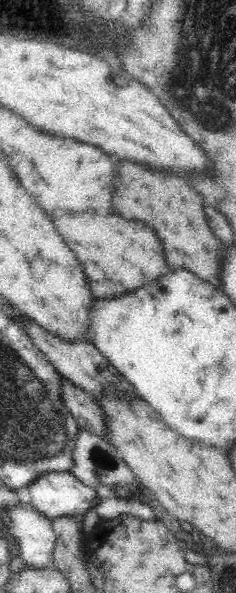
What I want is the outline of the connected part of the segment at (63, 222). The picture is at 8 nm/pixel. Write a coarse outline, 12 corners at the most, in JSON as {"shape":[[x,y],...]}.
{"shape":[[97,211],[50,220],[93,297],[167,270],[140,220]]}

